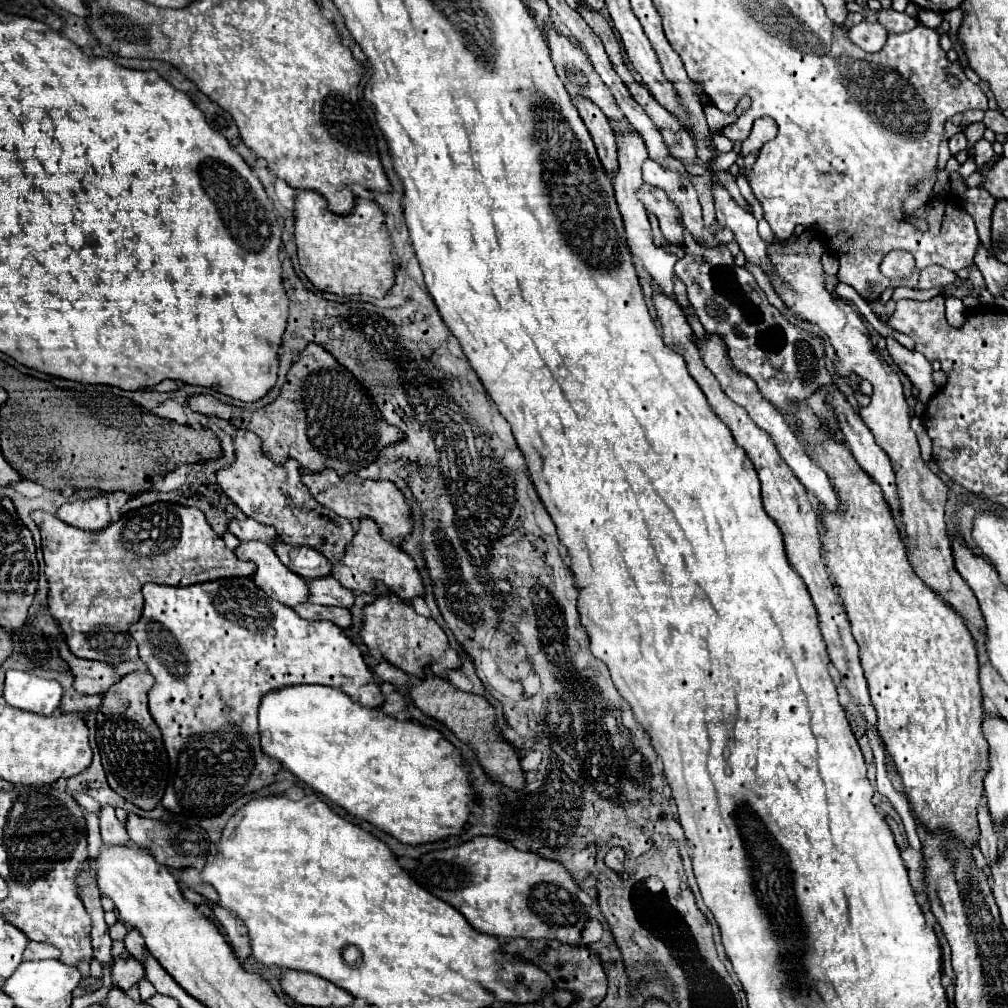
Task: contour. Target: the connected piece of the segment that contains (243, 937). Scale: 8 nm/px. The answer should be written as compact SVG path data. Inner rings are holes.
M216 906L216 920L224 928L224 932L228 936L228 942L230 942L238 962L244 964L246 958L250 956L250 940L248 940L248 932L246 932L244 924L232 912L226 912L218 906Z

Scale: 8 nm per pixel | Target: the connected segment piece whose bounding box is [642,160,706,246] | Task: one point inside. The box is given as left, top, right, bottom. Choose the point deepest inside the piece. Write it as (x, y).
(680, 191)

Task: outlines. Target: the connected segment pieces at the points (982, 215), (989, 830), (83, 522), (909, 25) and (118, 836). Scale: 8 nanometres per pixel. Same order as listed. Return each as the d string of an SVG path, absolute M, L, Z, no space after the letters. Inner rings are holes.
M968 188L966 194L962 196L962 204L966 212L974 218L976 230L980 236L982 246L992 254L992 210L996 206L996 200L982 188Z
M984 802L978 808L978 822L980 822L980 852L984 854L986 866L990 868L994 864L994 860L998 860L1000 844L998 844L998 836L994 832L992 820L990 820L990 812L986 812Z
M106 496L66 502L58 508L56 516L60 520L64 520L66 524L82 528L82 530L98 530L98 528L104 528L106 524L110 524Z
M880 10L878 14L878 22L886 28L886 32L890 34L900 34L900 32L910 32L918 26L916 18L910 18L904 12L896 12L896 10Z
M100 806L98 820L100 820L102 840L106 840L108 844L130 844L130 838L126 836L126 828L118 822L114 808Z

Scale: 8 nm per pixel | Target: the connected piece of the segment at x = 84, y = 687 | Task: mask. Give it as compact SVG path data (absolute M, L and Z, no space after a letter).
M62 634L58 638L58 654L62 660L68 662L70 670L74 674L74 688L80 694L104 694L120 678L110 664L76 658L68 650Z

